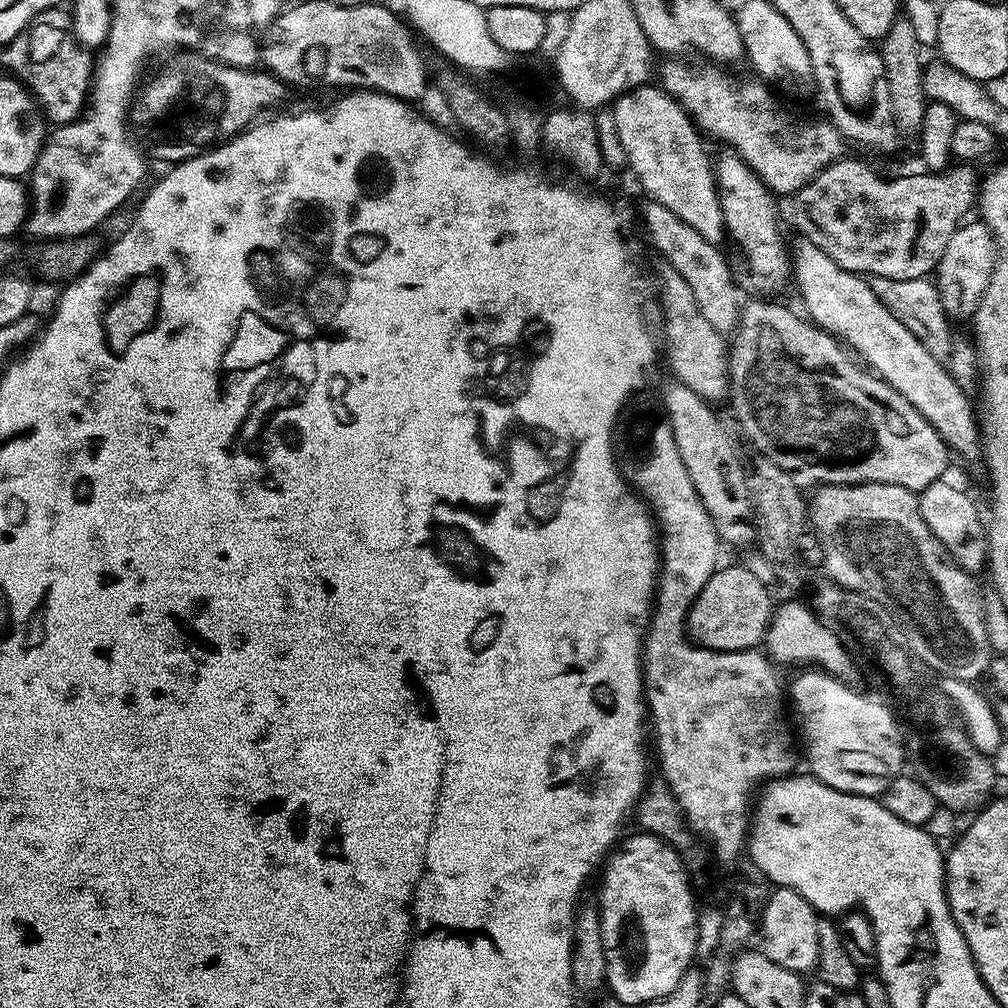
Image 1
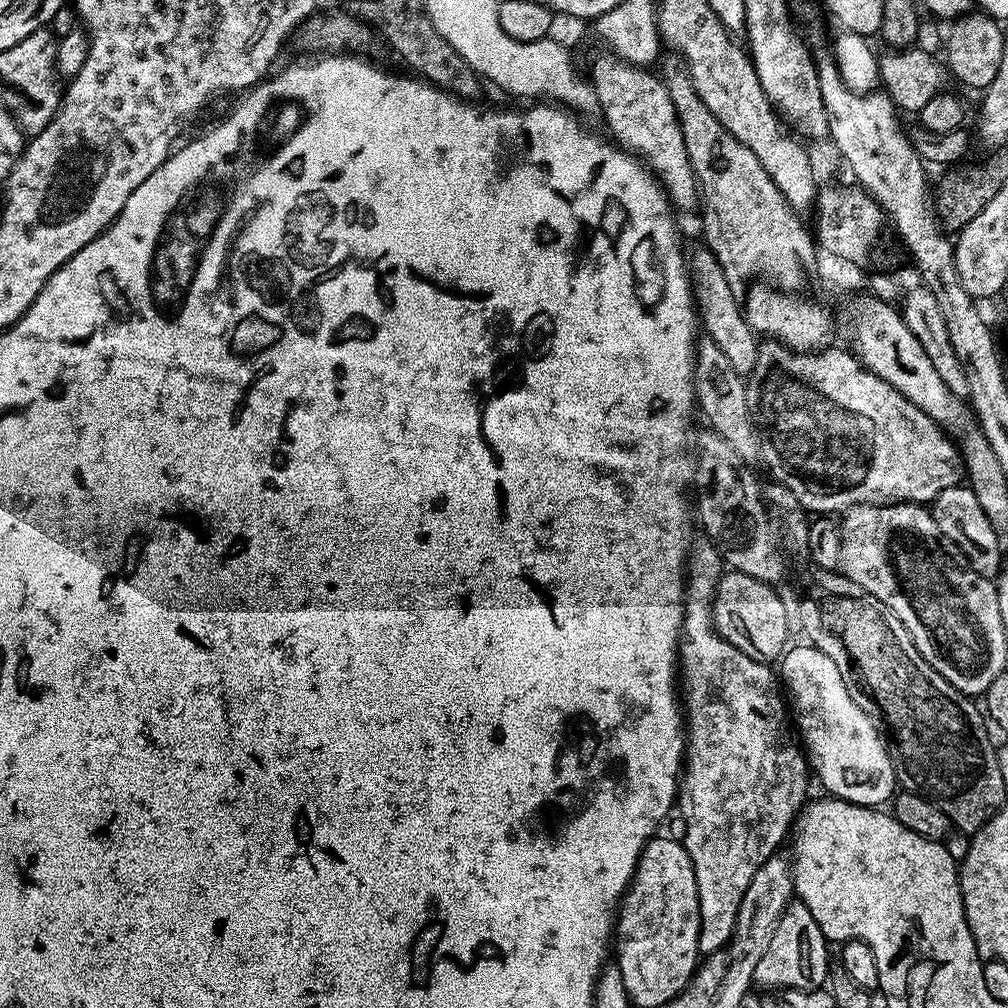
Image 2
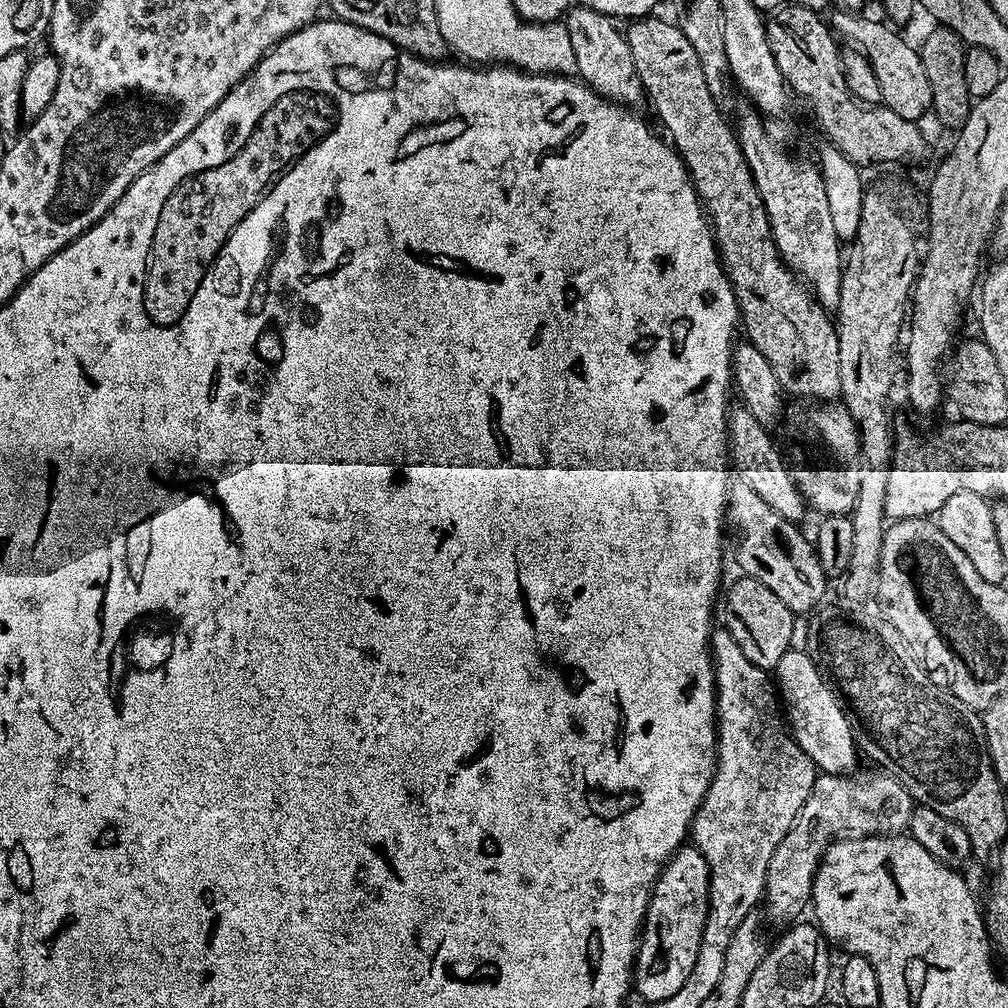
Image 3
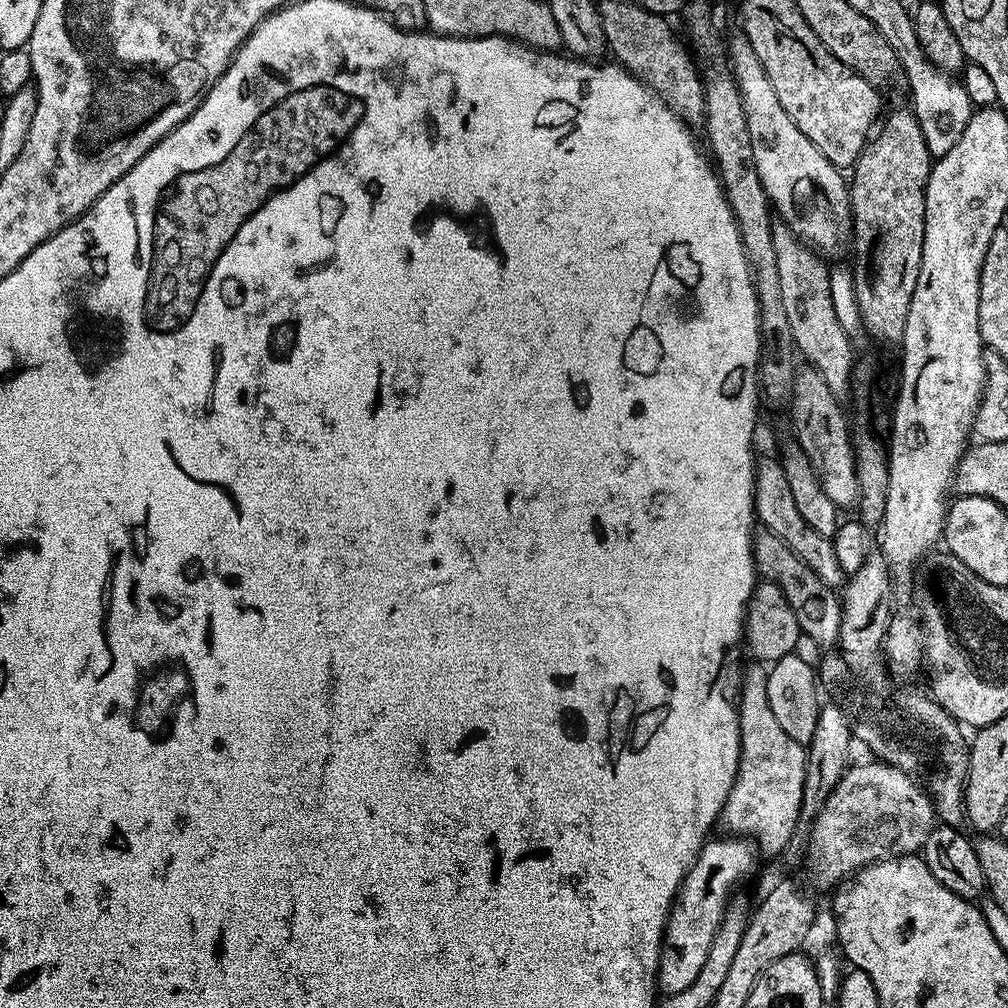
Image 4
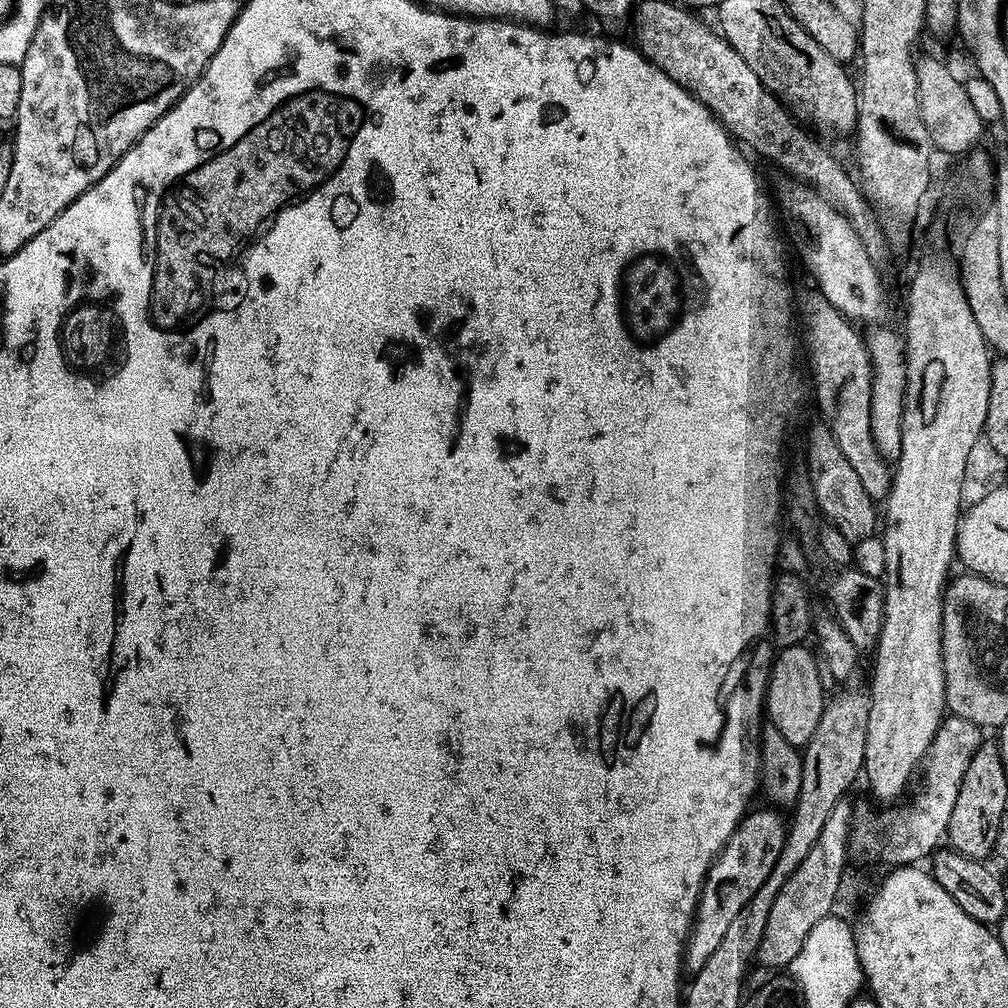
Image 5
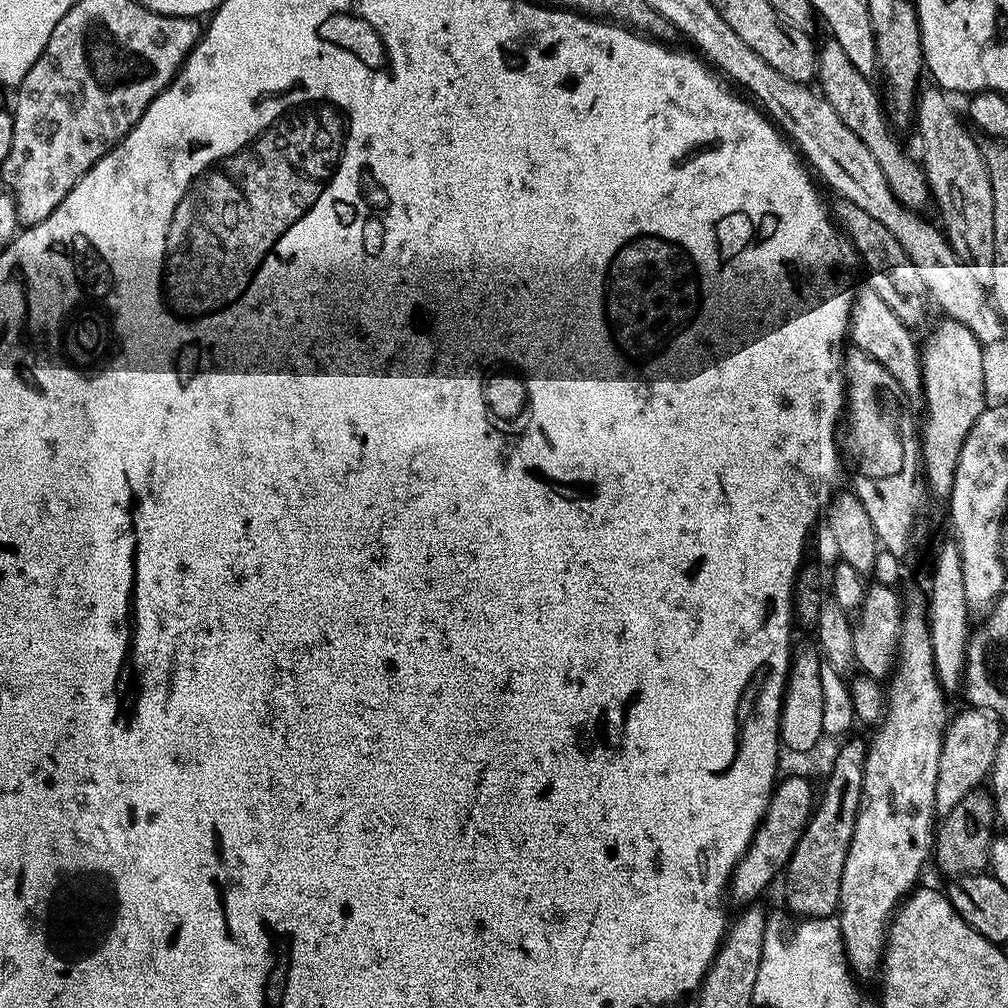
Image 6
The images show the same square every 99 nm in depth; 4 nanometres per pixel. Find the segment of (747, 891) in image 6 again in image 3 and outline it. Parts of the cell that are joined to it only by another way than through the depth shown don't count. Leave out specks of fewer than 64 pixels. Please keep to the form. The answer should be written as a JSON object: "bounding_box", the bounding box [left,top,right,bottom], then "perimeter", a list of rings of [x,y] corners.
{"bounding_box":[634,846,708,1005],"perimeter":[[[681,846],[660,870],[634,961],[634,992],[649,1005],[662,1002],[682,990],[682,982],[694,970],[702,930],[708,920],[708,867],[697,848]]]}

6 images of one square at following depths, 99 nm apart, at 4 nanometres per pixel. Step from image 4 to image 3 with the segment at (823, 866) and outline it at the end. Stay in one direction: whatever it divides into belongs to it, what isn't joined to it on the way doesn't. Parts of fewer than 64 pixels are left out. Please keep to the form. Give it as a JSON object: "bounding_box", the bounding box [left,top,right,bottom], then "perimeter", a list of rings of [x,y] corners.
{"bounding_box":[764,770,914,917],"perimeter":[[[883,770],[872,771],[876,772],[857,771],[855,774],[817,775],[802,810],[798,810],[798,818],[794,818],[786,838],[782,838],[782,842],[778,842],[778,850],[774,850],[774,854],[770,858],[768,877],[764,883],[766,905],[768,904],[770,917],[788,916],[791,912],[798,911],[803,904],[807,905],[811,901],[812,879],[816,876],[818,861],[823,857],[824,851],[828,849],[828,845],[833,840],[843,834],[852,838],[857,836],[894,836],[907,829],[914,807],[912,797],[887,772]]]}

